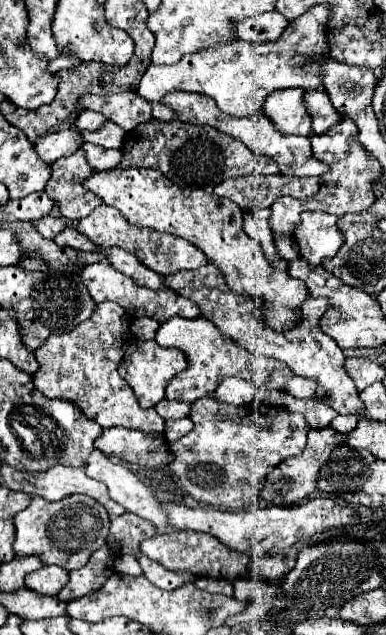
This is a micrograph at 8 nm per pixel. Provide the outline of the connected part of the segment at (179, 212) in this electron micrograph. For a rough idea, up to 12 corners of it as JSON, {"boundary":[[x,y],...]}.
{"boundary":[[149,168],[85,188],[129,224],[185,238],[233,292],[293,328],[309,298],[287,260],[265,260],[237,204]]}

